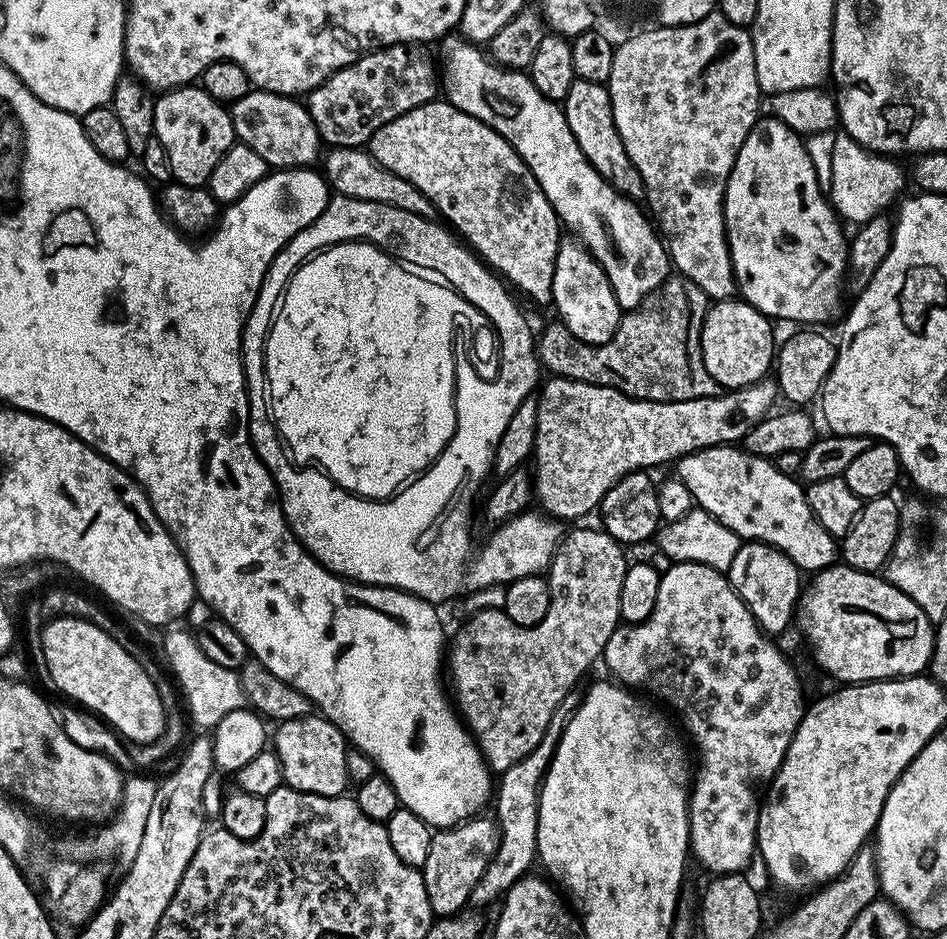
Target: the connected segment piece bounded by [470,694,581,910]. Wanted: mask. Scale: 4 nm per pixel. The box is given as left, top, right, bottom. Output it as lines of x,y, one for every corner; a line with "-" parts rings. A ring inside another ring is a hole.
576,694
562,698
558,710
554,710
554,718
550,718
550,726
546,734
542,734
542,742
538,742
538,746
534,746
534,750
526,754
526,758
514,762
510,770
499,773
498,783
494,788
494,805
496,804
494,823
496,831
500,833
500,841
486,870
482,870
482,878
478,878
478,886
474,886
472,891
470,904
473,909
484,910
487,904
494,903
495,905
510,891
514,882
518,882
523,876
533,871
538,860
536,851
538,850
540,787
544,781
544,775
548,772
552,755
556,753
560,735
564,733
564,728
570,722
570,718
576,713
580,701
581,697

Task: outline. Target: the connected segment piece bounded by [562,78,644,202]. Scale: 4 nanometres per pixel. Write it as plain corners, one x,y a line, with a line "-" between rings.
577,78
570,86
570,94
562,102
564,117
570,126
570,134
574,134
574,142
582,146
582,154
614,186
614,190
623,196
629,196
637,202
644,200
644,183
630,158
626,154
626,146
622,146
622,138
618,138
618,130
614,126
614,114
607,87
598,82

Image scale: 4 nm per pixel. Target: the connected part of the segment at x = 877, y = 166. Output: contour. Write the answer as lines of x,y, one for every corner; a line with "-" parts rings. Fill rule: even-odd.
836,132
832,151
831,188
828,191
829,203
843,221
854,222
859,226
881,215
886,206
899,199
900,193
908,183
907,173
891,157
874,153
850,138
848,132

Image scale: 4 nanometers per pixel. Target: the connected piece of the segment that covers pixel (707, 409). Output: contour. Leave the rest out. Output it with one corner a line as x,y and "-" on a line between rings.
552,378
549,381
545,388
543,385
539,389
536,401
538,430
534,449
534,500
548,511
545,513
549,517
560,522
576,520
587,512
595,513
610,486
632,472
653,470
659,464
671,465
683,456
700,452
704,448
732,446
743,441
745,434
773,411
772,403
778,400
776,381
772,378
759,380
739,390
689,400
639,400
601,384
563,378

